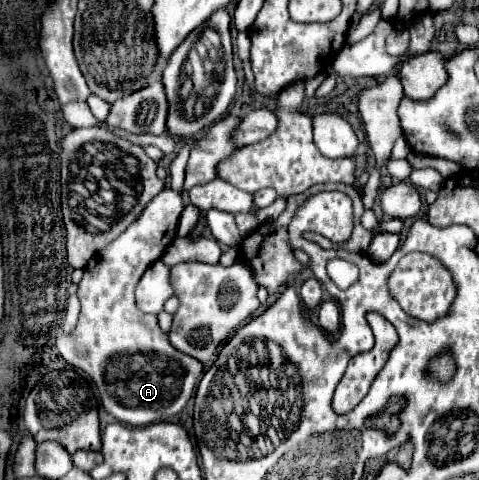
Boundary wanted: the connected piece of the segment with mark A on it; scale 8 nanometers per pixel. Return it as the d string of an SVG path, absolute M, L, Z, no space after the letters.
M163 190L143 210L141 218L137 218L137 222L133 222L133 226L129 226L129 230L125 230L121 238L117 238L117 242L111 242L105 250L101 250L101 254L95 254L89 260L83 272L83 280L79 282L79 290L77 290L77 298L81 302L79 322L71 334L57 338L59 354L71 366L85 370L97 384L101 392L103 408L119 422L127 422L131 426L147 426L147 424L161 422L161 420L167 420L169 416L179 414L189 402L195 382L199 374L203 372L203 364L197 358L183 354L171 346L167 334L157 324L157 316L145 314L135 306L135 286L141 280L143 272L153 262L157 262L167 250L167 246L173 242L183 208L185 204L183 204L181 194L173 190Z

